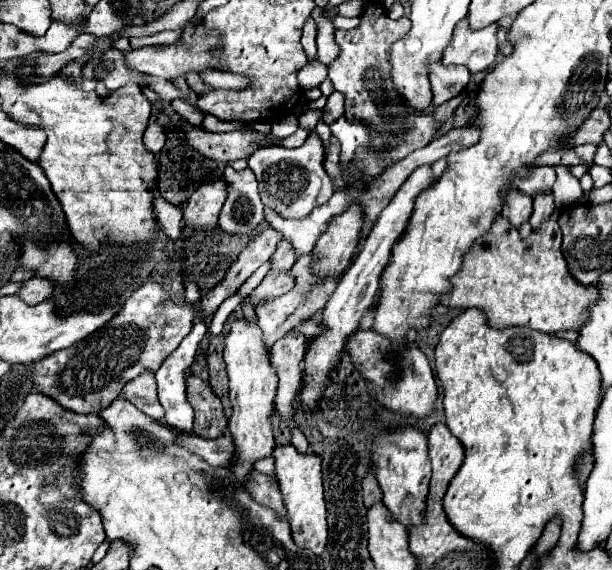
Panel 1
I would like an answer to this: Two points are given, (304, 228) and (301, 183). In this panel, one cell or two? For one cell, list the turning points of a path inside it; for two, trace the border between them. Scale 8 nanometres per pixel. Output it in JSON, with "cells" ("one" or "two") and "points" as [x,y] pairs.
{"cells":"two","points":[[276,213],[278,216],[288,220],[300,219],[306,217],[307,213],[310,213],[314,208],[325,204],[330,198]]}

